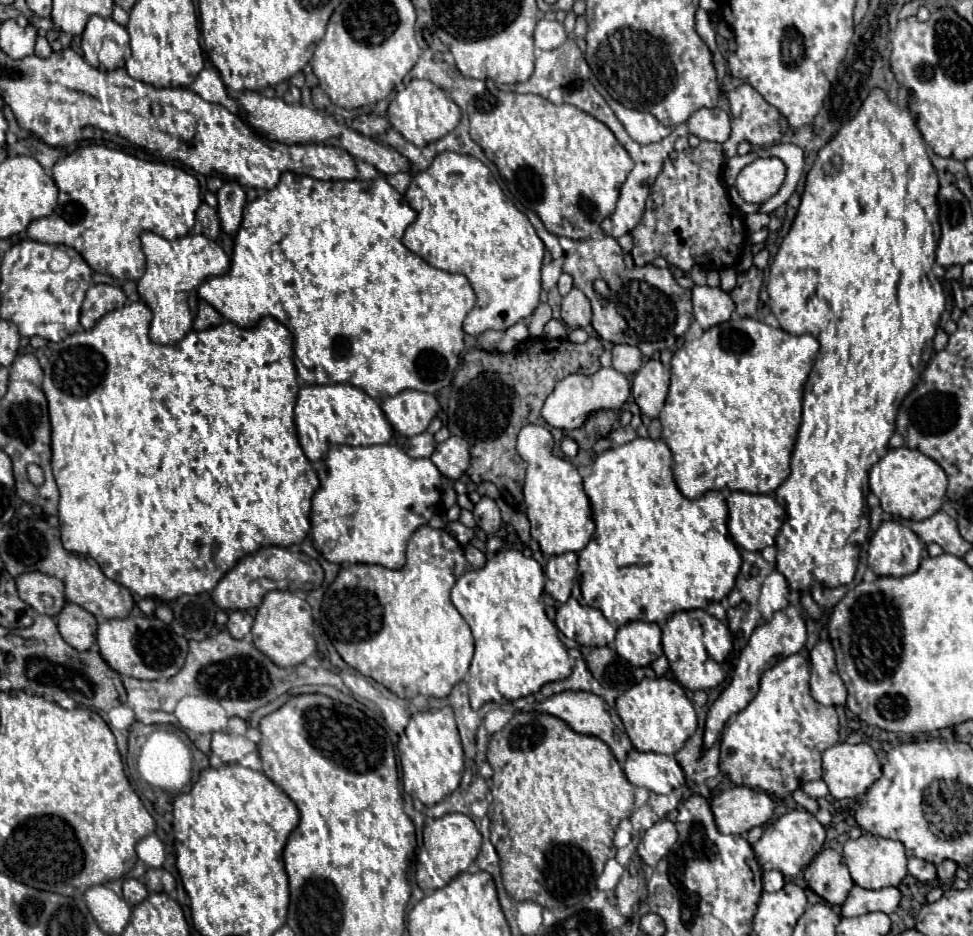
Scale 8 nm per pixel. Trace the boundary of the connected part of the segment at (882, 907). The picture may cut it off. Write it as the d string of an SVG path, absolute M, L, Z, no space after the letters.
M855 886L845 904L841 906L841 916L851 918L851 916L863 916L869 912L885 912L891 914L895 912L899 904L899 890L897 888L881 888L881 890L865 890L861 886Z

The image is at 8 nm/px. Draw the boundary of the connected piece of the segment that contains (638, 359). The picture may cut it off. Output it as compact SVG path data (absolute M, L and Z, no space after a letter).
M615 344L611 354L613 354L613 368L619 370L621 374L633 374L643 364L643 356L639 348L629 344Z

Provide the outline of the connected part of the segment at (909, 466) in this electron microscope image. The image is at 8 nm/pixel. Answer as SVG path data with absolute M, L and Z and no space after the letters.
M907 446L889 450L871 468L871 492L881 500L881 508L905 520L927 520L933 512L939 512L947 498L947 476L945 470L929 456Z

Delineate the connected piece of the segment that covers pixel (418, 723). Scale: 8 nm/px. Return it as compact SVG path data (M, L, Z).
M449 706L435 712L415 712L399 738L397 749L403 790L411 798L419 798L425 806L433 806L459 786L463 776L463 748L453 710Z

